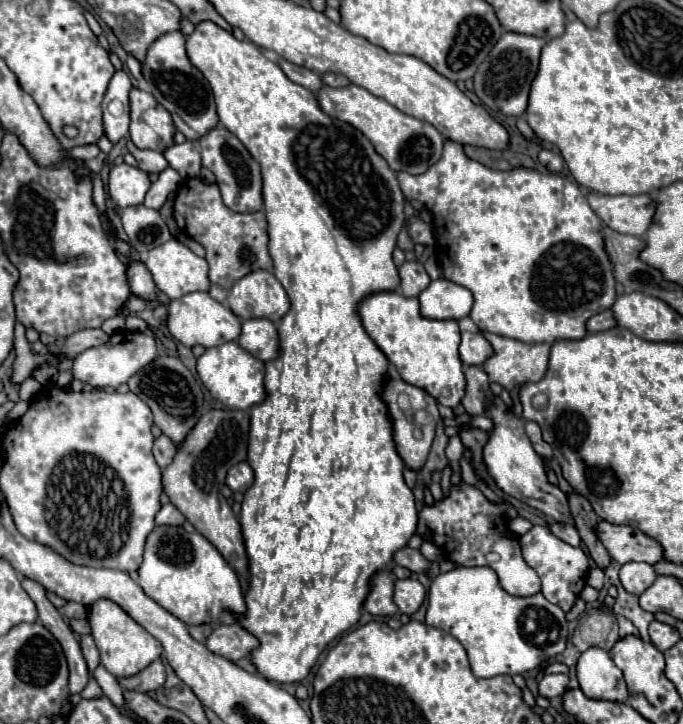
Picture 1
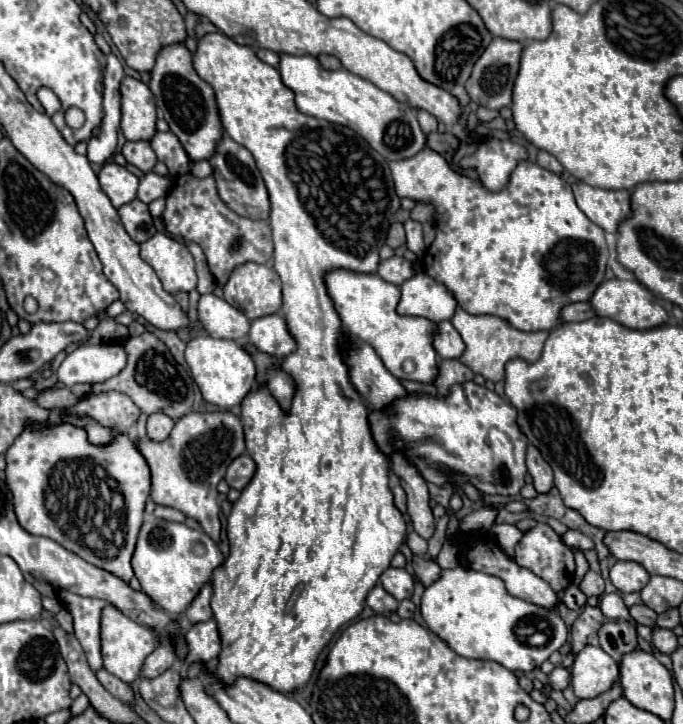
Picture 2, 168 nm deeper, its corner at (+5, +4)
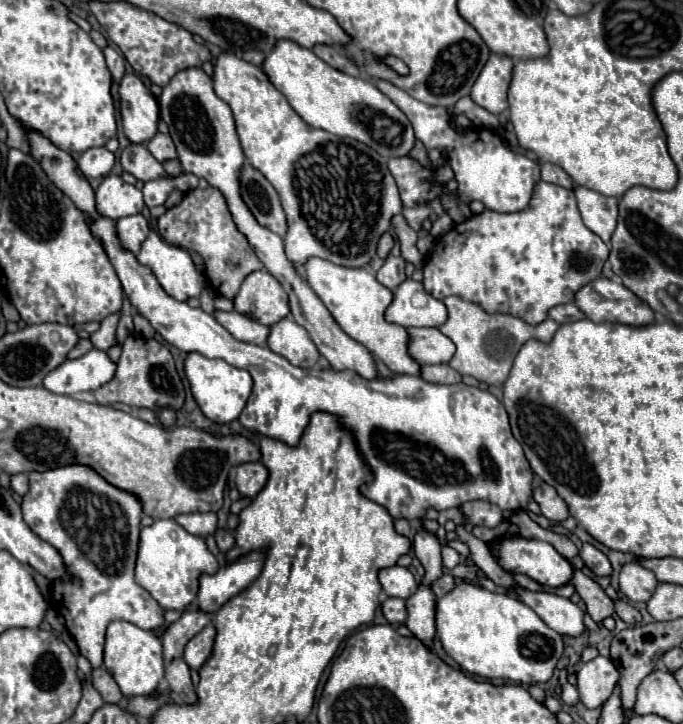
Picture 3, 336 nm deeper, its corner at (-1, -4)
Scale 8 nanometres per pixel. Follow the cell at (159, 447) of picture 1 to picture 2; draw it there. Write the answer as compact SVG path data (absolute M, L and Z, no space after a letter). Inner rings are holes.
M154 413L148 417L148 425L146 425L148 439L150 441L164 441L170 435L172 427L174 427L174 421L170 417L166 417L164 413Z

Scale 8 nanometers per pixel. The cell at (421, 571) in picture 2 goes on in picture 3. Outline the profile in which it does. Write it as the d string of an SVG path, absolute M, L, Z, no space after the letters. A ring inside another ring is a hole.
M442 575L442 577L434 583L434 593L436 593L436 597L442 597L442 595L450 593L454 587L456 587L454 577L452 577L452 575Z

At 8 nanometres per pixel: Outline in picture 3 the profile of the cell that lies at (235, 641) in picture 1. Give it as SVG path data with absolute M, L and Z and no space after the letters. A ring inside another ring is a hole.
M206 625L198 635L194 635L186 647L184 647L184 661L188 663L190 669L200 669L204 661L212 655L212 645L214 645L216 629L214 625Z

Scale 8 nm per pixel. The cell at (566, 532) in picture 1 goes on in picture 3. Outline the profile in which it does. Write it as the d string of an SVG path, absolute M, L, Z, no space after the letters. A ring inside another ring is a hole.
M584 543L582 551L580 551L580 557L582 557L582 561L586 563L586 567L590 567L590 571L592 571L594 575L598 575L598 577L608 577L608 575L612 573L612 567L610 567L608 557L606 557L602 551L598 551L596 547Z

